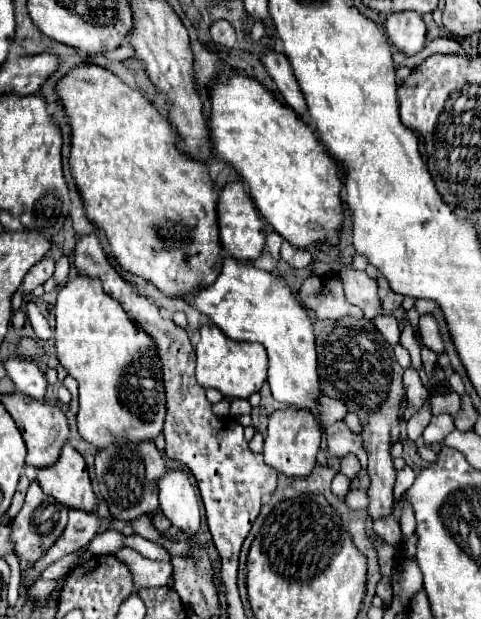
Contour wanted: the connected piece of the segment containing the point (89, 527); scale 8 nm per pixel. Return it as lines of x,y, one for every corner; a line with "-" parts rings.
72,508
68,526
66,526
64,534
60,536
60,542
56,542
56,546
52,546
52,550
48,550
48,554
44,556
44,562
40,562
40,566
36,566
36,570
32,570
32,578
28,578
28,582
24,582
20,598
24,598
24,592
28,590
28,586
40,576
40,572
46,566
50,566
52,562
56,562
58,558
62,558
70,552
86,548
92,542
92,538
104,530
122,530
122,522
112,520
108,526
102,526
102,520
94,512

